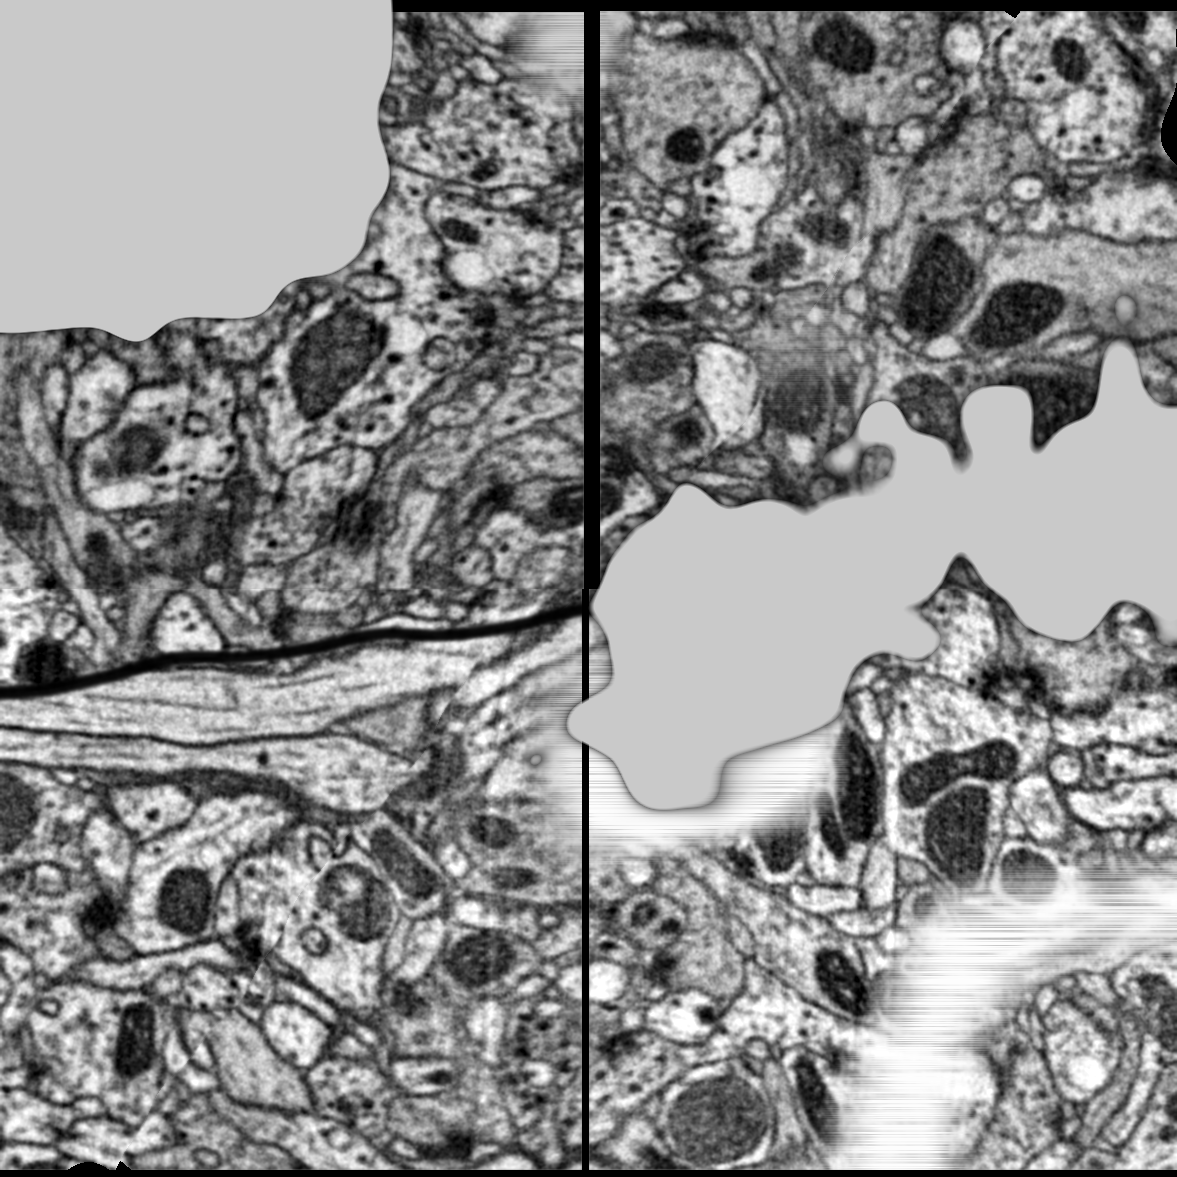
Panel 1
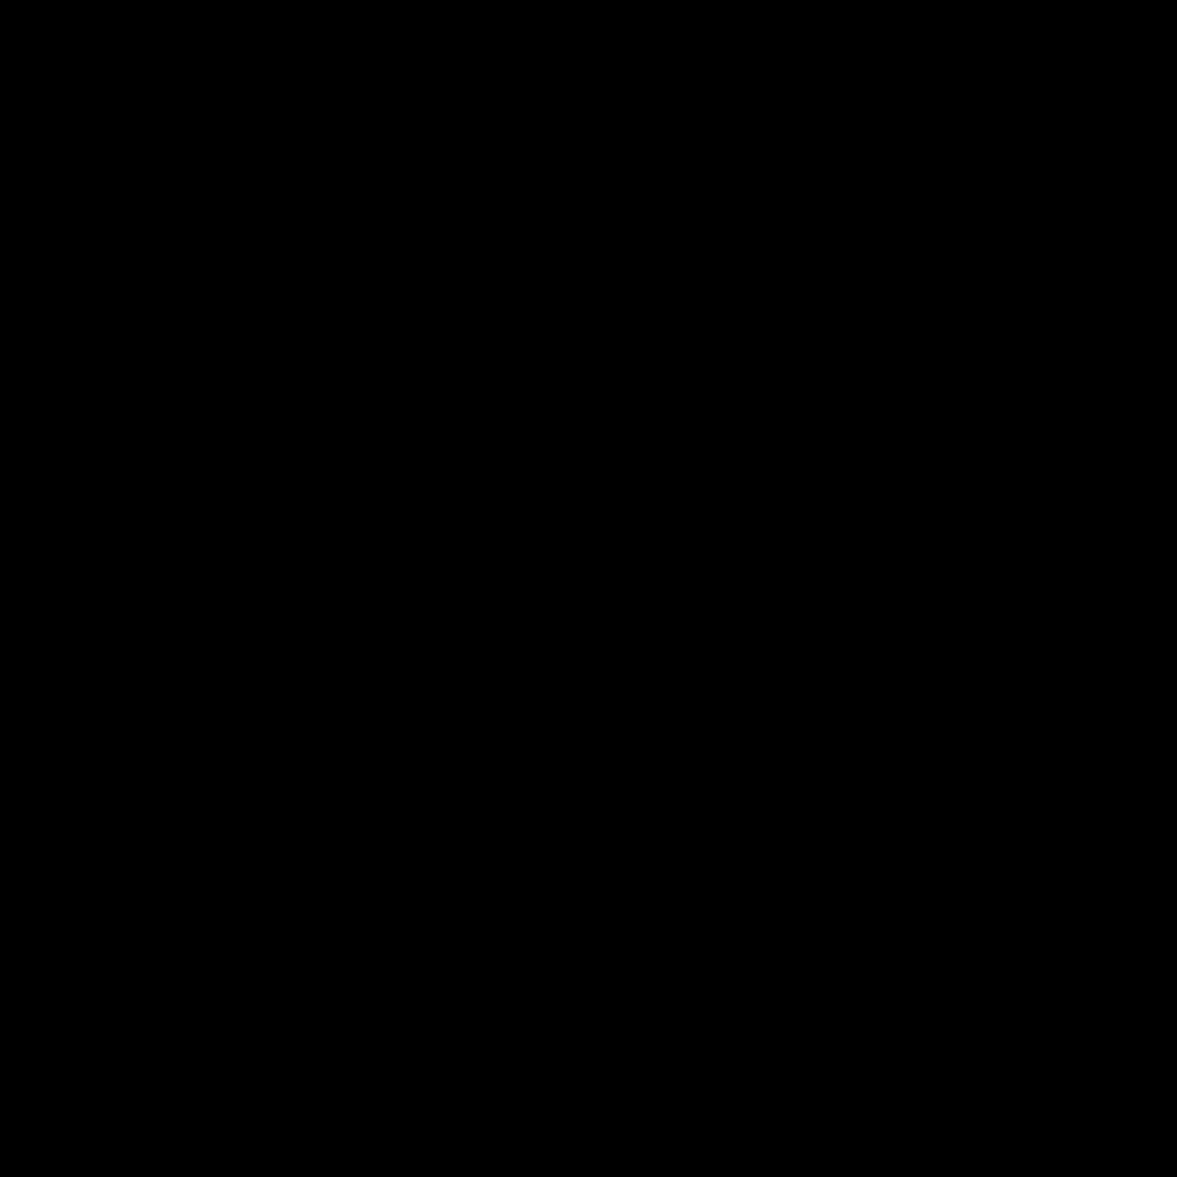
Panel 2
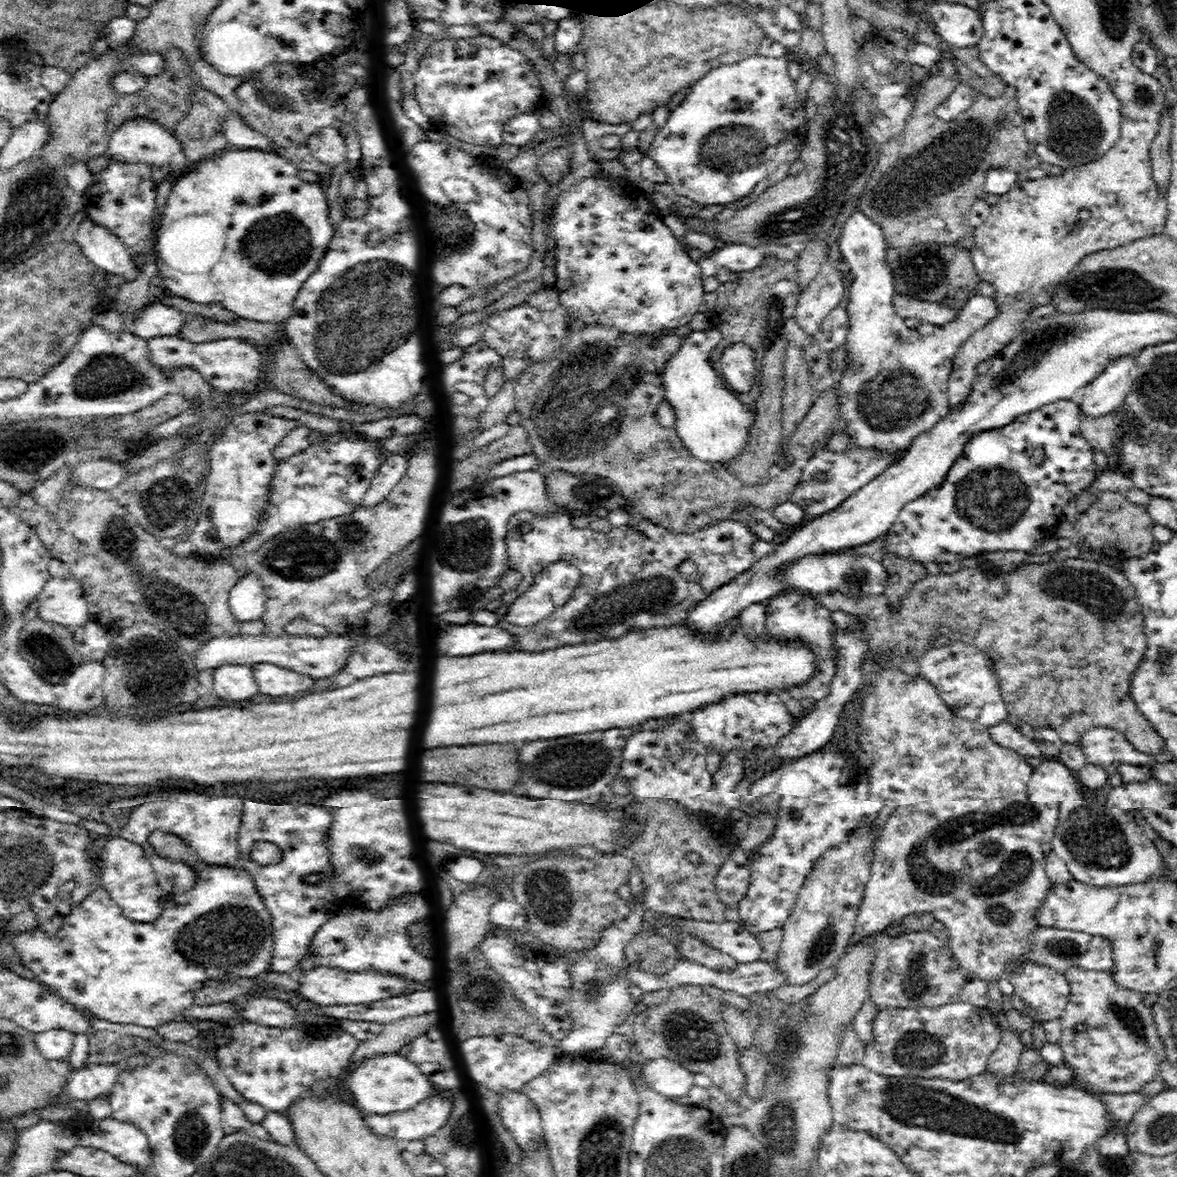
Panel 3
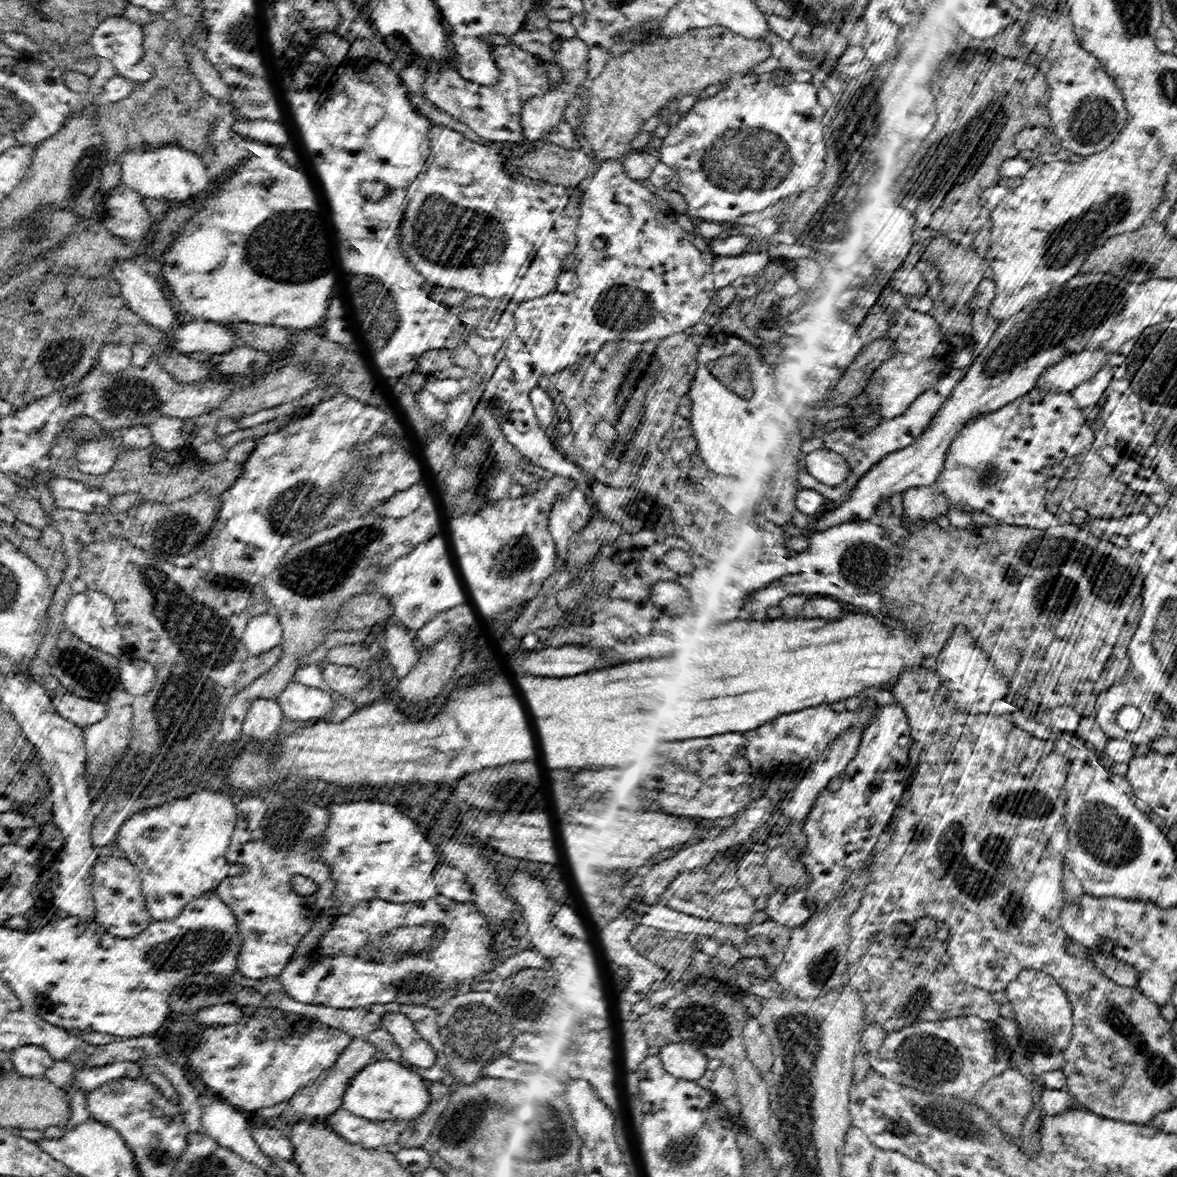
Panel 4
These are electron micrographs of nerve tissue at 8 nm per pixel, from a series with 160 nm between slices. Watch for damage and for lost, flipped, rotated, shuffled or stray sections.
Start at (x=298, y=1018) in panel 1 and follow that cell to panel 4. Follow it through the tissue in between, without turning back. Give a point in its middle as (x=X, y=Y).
(x=383, y=1091)

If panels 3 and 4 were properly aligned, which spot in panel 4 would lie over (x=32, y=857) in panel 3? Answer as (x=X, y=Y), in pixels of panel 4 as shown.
(x=21, y=872)

